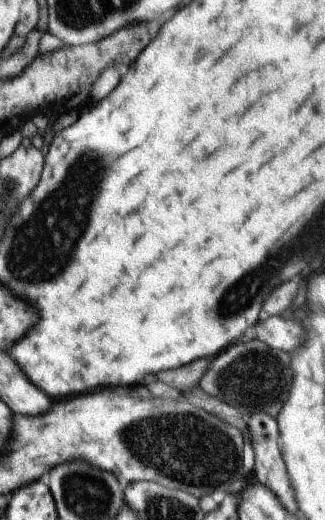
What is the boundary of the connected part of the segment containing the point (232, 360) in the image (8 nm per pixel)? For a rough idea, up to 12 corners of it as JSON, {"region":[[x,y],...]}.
{"region":[[239,342],[209,358],[199,386],[276,418],[290,390],[290,354]]}

